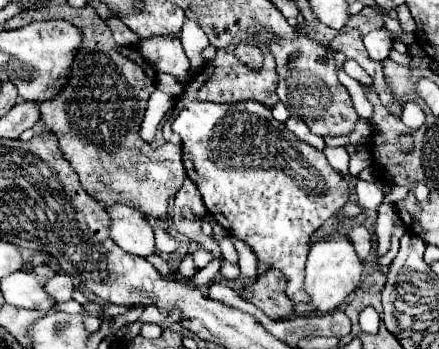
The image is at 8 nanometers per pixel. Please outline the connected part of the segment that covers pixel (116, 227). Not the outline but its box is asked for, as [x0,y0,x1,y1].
[105,203,155,257]

